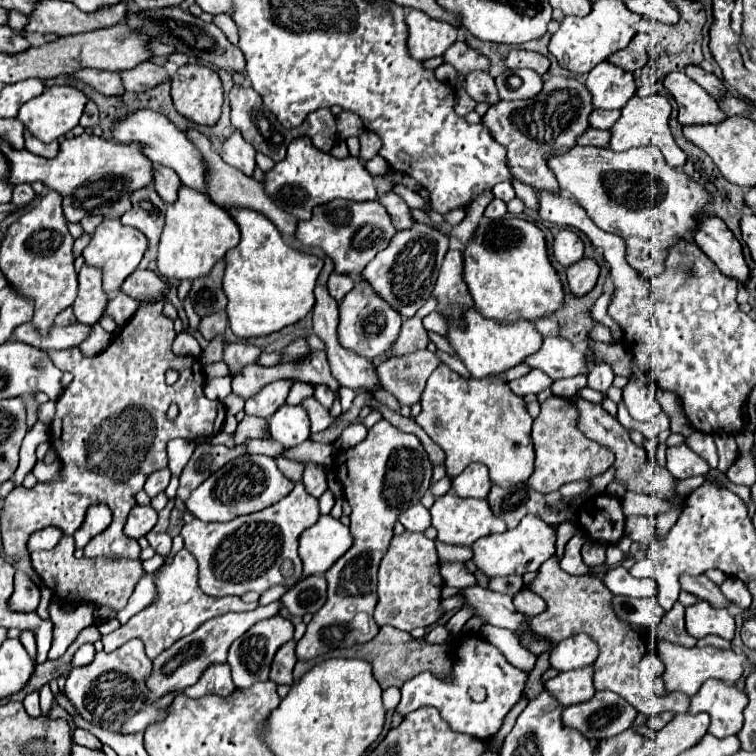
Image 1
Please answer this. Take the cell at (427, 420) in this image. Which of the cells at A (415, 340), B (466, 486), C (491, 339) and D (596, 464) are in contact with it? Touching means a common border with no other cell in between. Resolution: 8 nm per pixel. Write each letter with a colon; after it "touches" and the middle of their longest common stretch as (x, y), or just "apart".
A: apart
B: touches (478, 462)
C: touches (487, 376)
D: touches (533, 450)

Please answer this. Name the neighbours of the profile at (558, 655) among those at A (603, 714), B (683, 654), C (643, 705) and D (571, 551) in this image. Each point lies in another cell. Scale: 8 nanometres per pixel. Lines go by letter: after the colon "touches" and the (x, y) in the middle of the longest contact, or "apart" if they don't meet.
A: apart
B: apart
C: touches (589, 637)
D: apart

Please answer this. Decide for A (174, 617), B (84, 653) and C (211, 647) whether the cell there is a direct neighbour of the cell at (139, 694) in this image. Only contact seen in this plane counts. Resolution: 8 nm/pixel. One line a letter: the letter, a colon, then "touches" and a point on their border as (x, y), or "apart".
A: touches (129, 640)
B: touches (85, 664)
C: touches (146, 682)

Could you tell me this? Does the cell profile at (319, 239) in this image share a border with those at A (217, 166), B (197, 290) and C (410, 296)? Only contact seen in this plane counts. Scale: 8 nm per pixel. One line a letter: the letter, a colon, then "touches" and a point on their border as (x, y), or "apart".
A: touches (295, 228)
B: apart
C: touches (378, 252)

